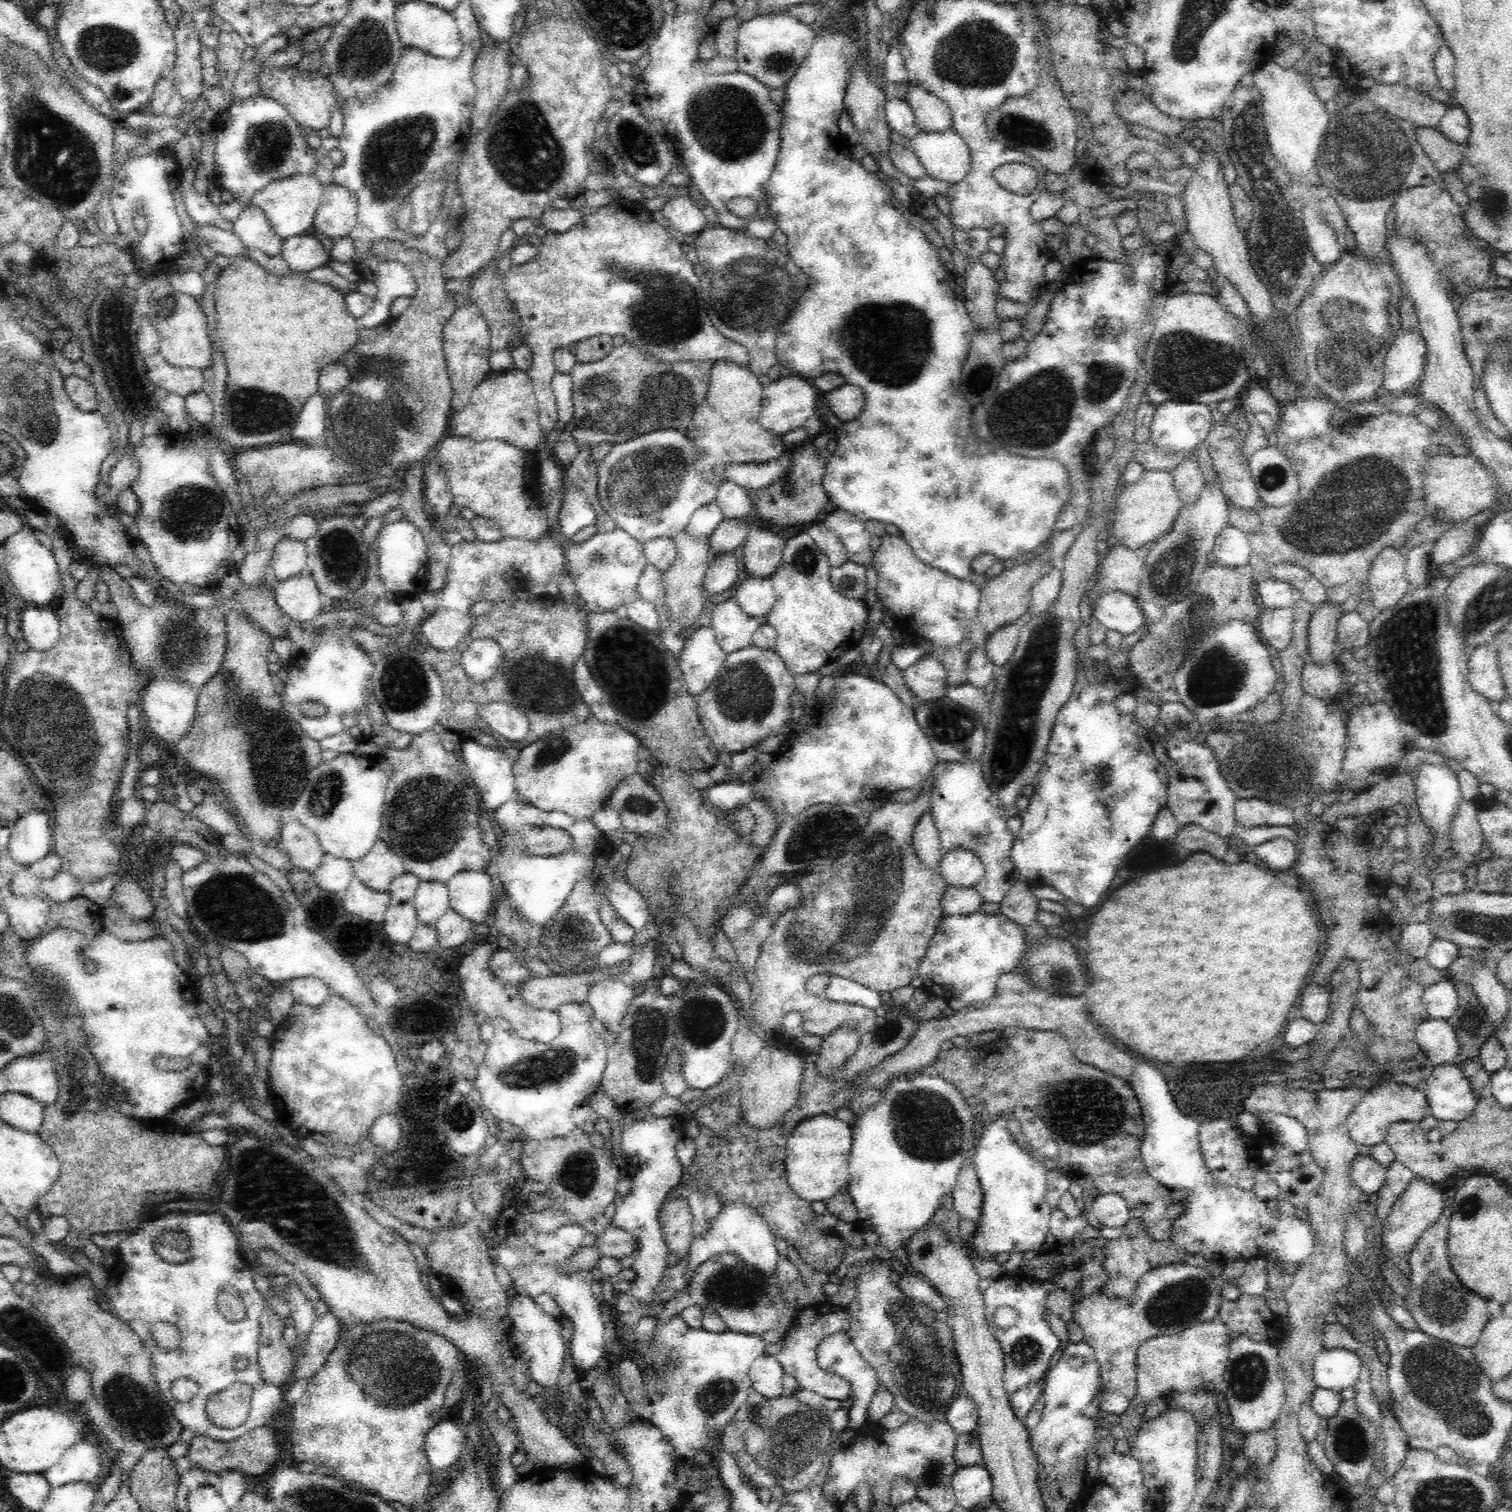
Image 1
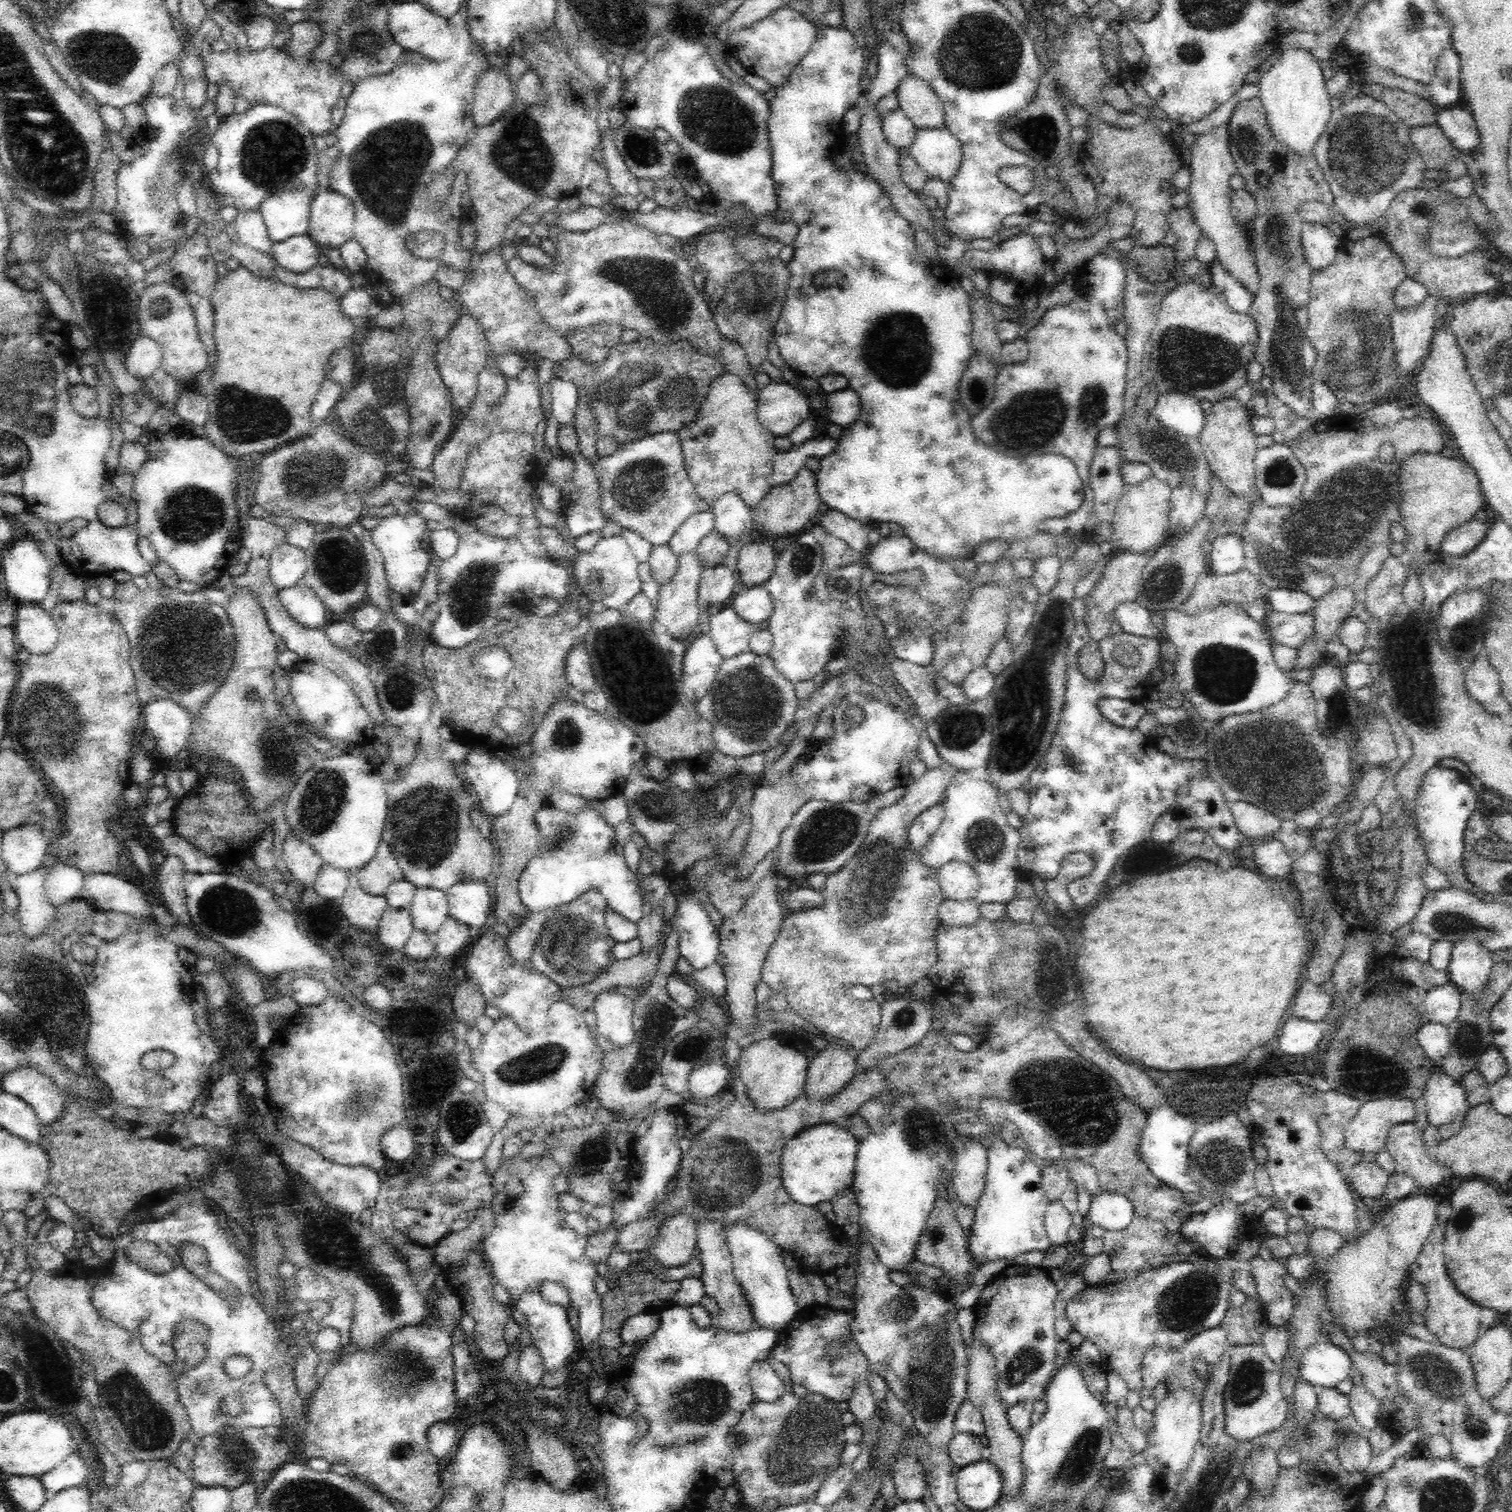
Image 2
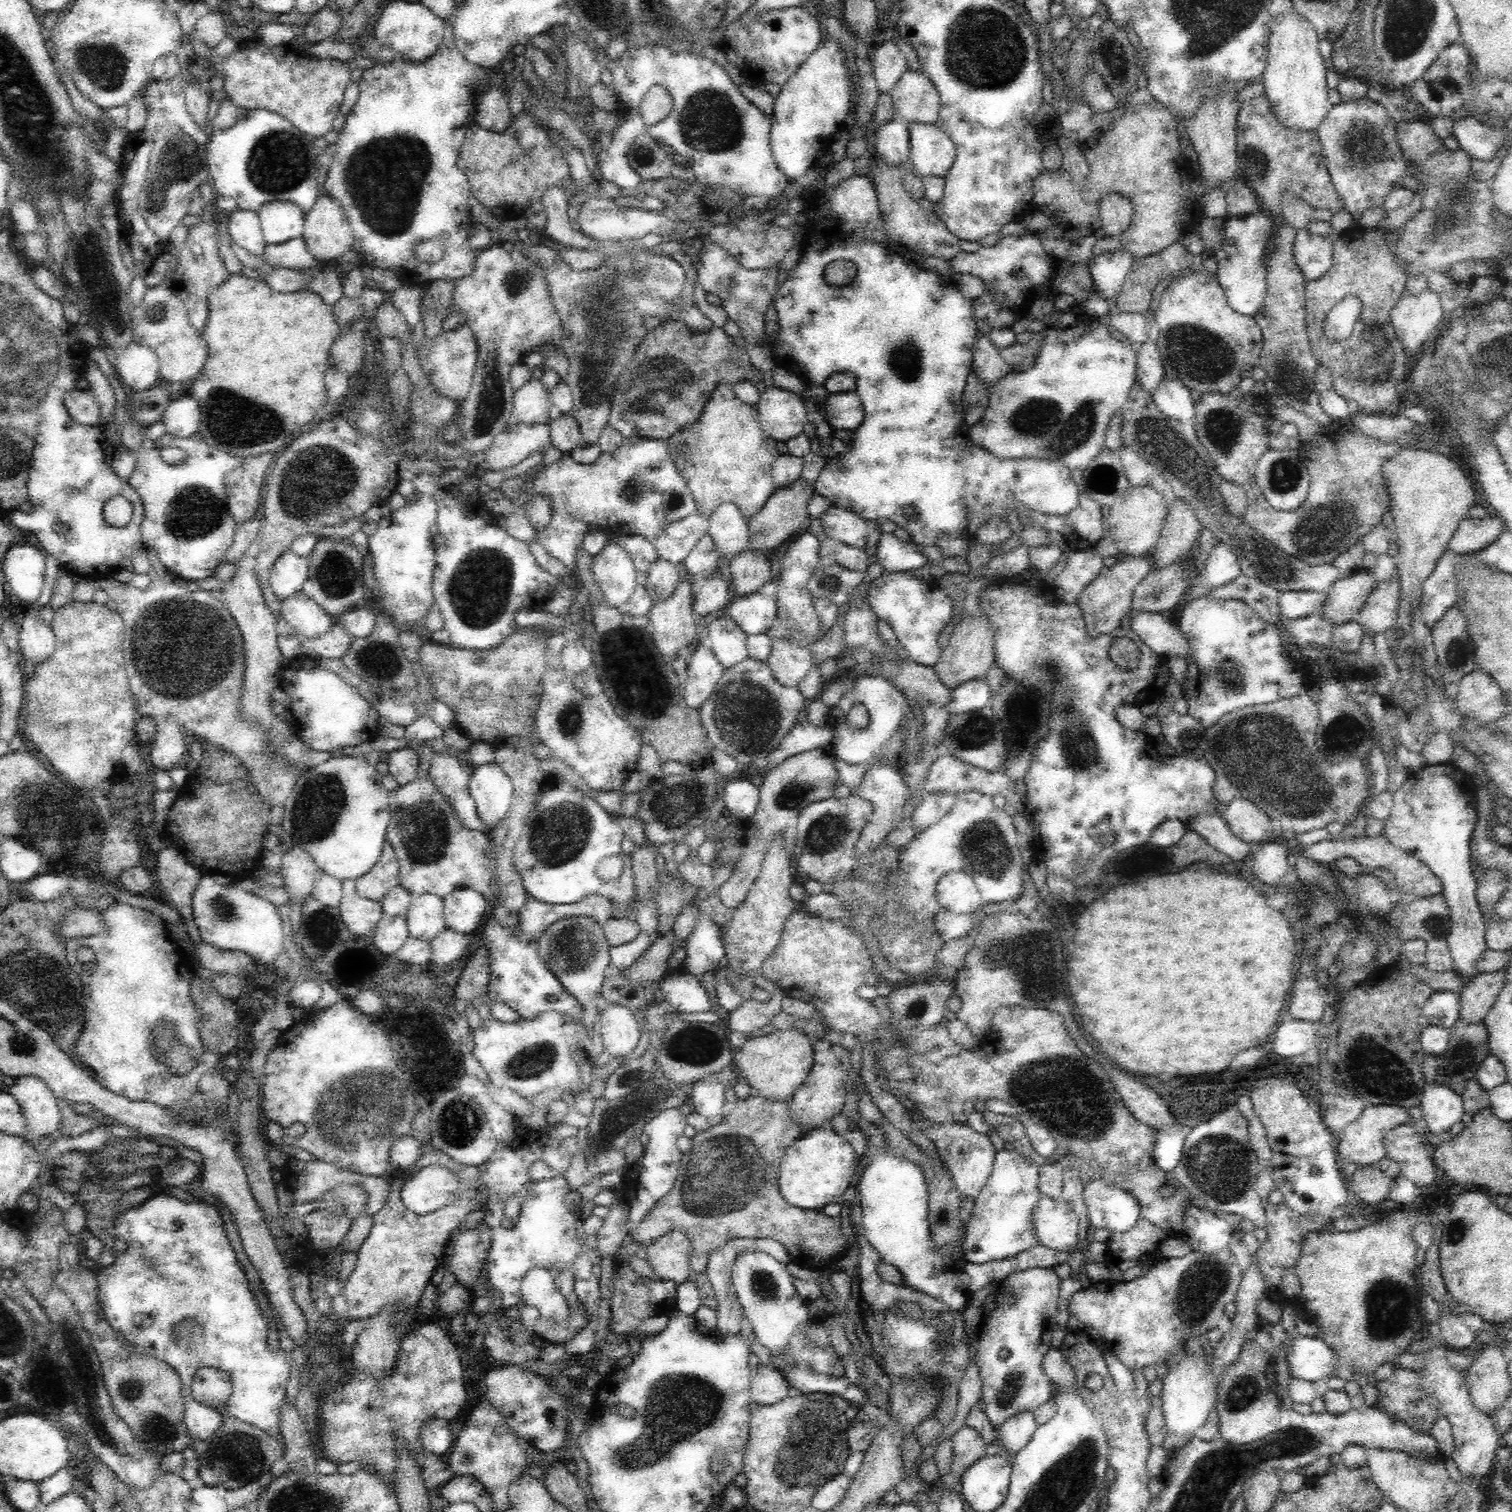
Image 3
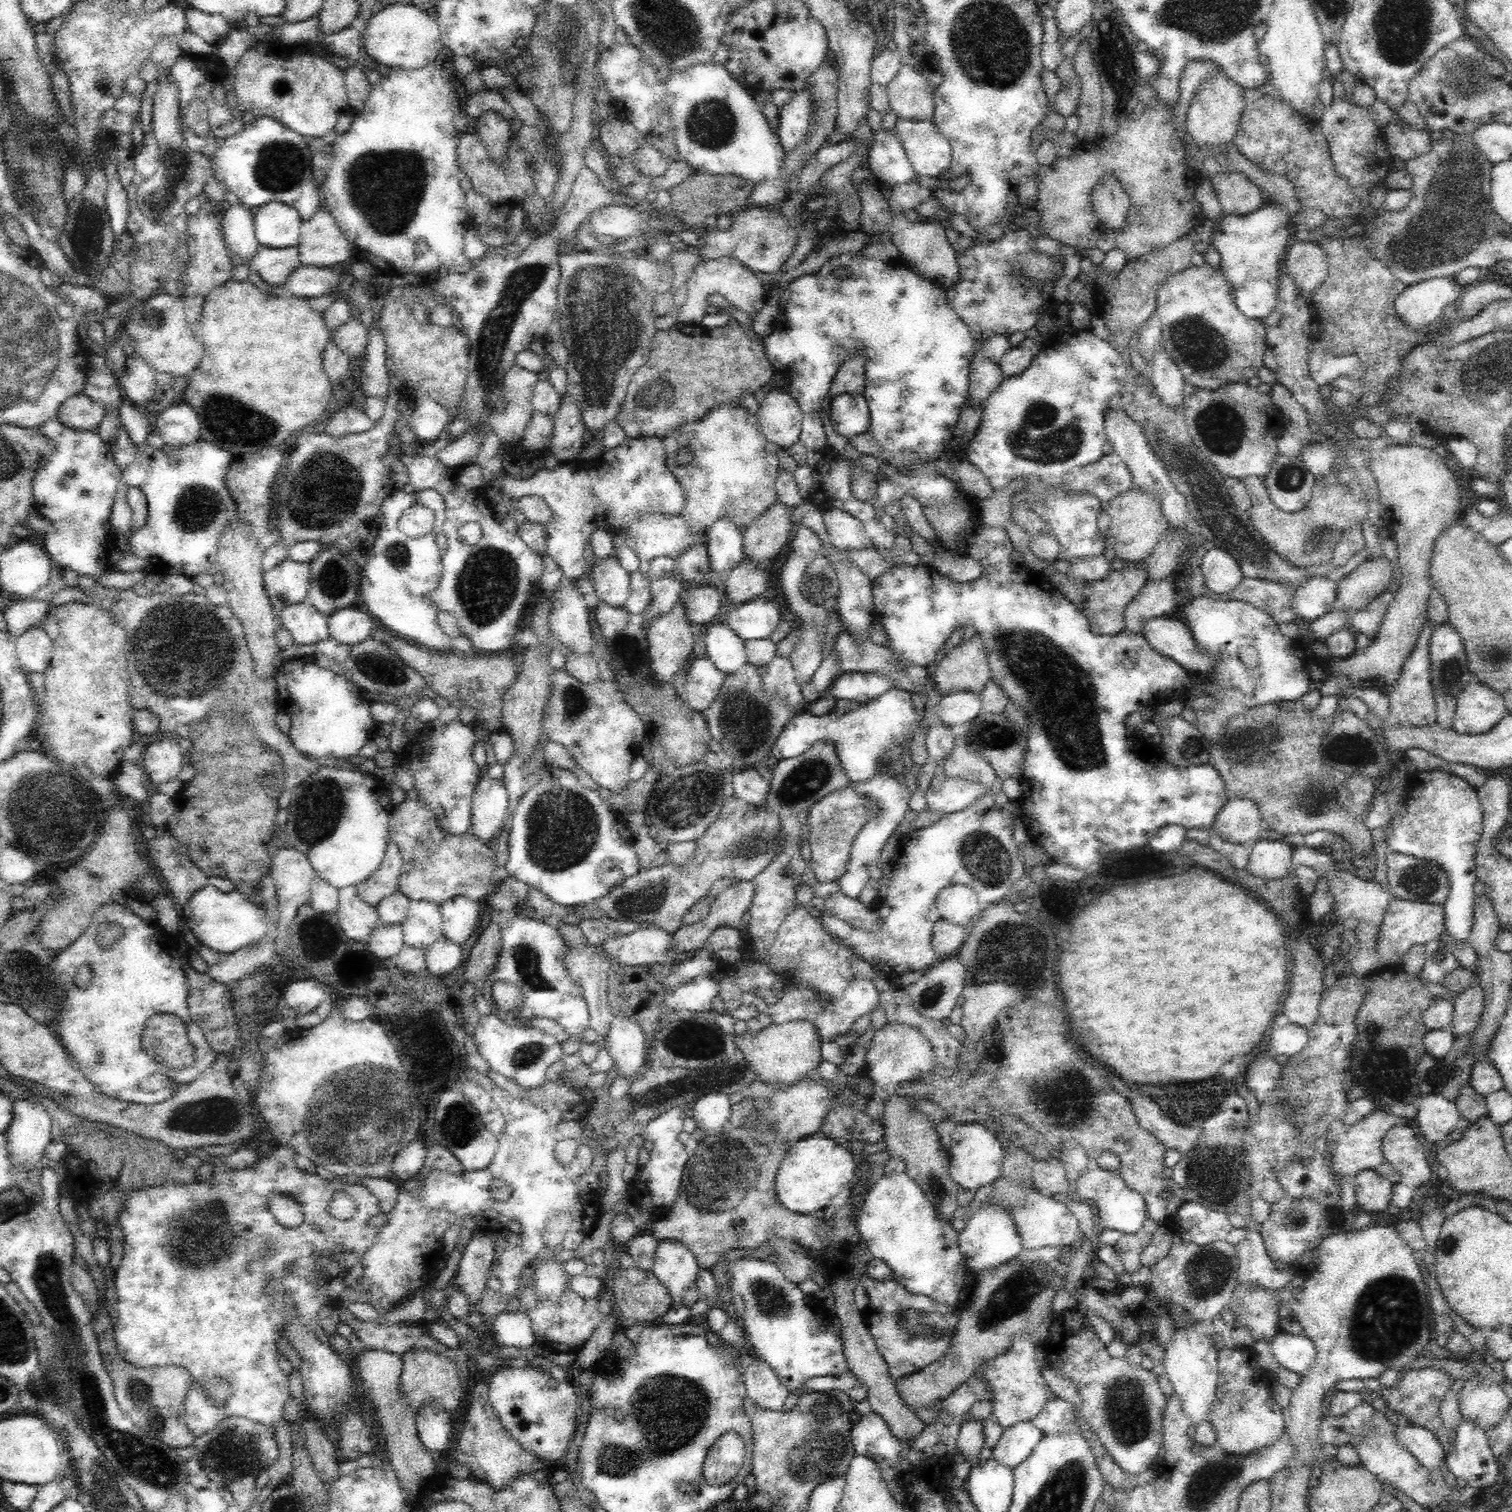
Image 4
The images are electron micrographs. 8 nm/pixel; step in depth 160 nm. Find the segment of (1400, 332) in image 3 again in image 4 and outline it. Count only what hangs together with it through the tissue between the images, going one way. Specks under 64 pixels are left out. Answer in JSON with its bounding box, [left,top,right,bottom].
[1395,276,1465,336]

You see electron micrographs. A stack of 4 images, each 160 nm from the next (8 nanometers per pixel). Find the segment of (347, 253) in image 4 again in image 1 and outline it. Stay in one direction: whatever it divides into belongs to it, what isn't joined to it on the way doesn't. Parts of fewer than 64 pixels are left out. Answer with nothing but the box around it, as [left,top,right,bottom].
[313,182,356,240]

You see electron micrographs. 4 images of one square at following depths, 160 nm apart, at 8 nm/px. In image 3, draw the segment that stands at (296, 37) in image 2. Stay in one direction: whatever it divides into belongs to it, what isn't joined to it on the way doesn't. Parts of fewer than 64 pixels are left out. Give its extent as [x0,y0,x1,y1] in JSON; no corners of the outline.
[304,5,344,43]

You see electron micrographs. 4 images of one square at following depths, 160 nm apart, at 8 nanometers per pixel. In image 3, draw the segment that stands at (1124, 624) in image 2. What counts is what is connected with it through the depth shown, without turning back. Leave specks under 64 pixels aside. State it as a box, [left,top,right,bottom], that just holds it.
[1128,612,1188,657]

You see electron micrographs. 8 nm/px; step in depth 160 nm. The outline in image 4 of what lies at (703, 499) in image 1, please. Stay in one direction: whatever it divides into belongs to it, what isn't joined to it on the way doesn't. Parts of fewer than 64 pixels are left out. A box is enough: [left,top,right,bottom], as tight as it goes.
[501,436,685,580]

